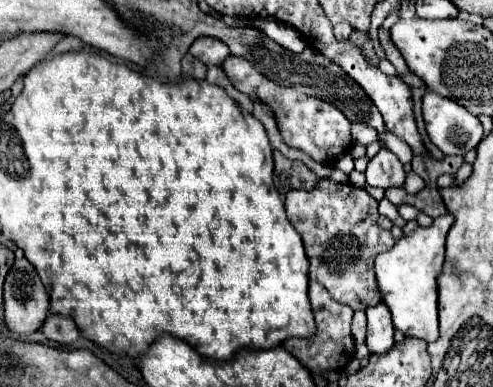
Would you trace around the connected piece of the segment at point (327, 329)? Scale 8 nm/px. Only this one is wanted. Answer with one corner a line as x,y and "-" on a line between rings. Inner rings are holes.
310,281
310,303
316,319
316,333
312,337
290,337
282,343
286,351
290,351
308,371
342,371
350,359
354,357
354,339
350,333
350,321
352,321
352,309
348,305
336,303
330,293
318,283

